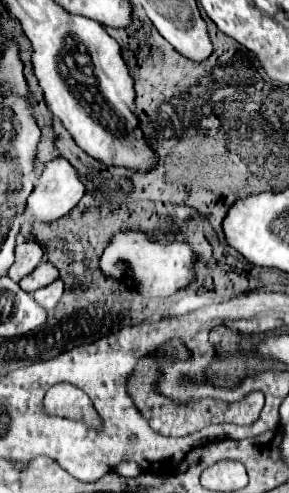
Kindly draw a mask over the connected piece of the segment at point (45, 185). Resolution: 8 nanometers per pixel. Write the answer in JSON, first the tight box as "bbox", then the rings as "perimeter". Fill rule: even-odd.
{"bbox":[27,157,85,221],"perimeter":[[[59,157],[45,165],[33,193],[27,199],[27,207],[37,221],[55,221],[69,213],[85,195],[85,183],[67,159]]]}

